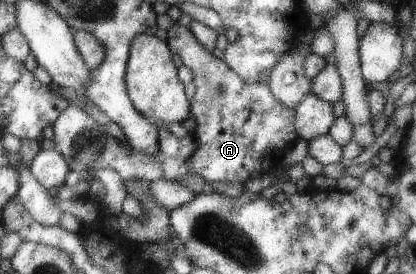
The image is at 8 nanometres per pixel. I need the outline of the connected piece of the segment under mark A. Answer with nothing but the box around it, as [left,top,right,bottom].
[167,21,296,182]

